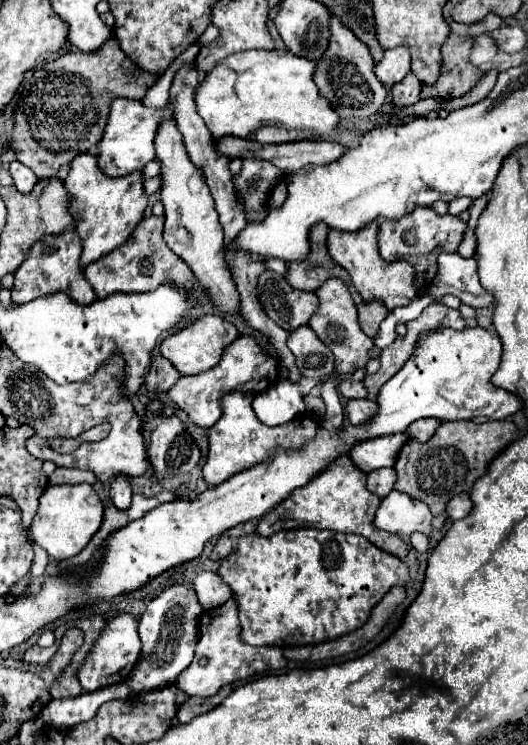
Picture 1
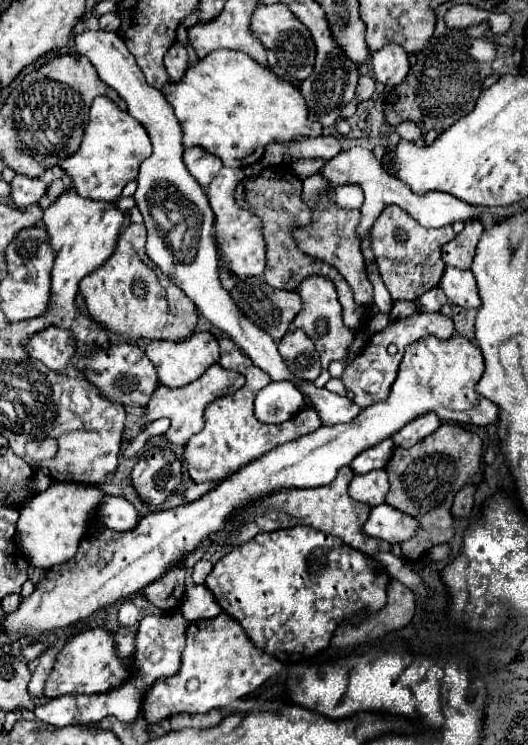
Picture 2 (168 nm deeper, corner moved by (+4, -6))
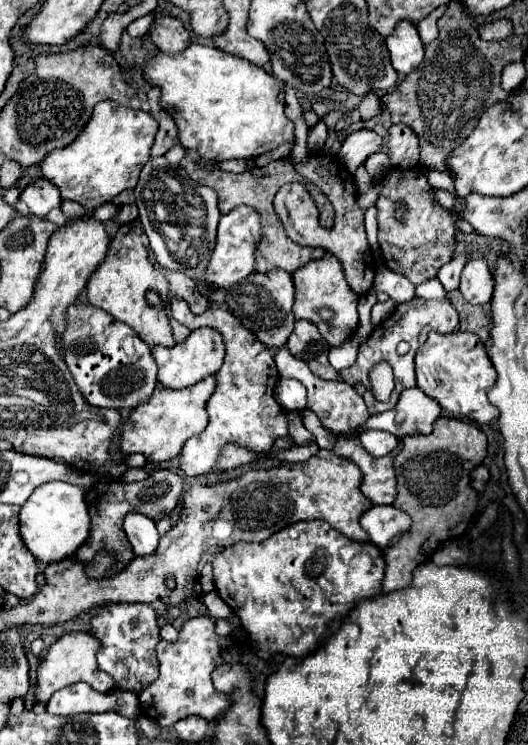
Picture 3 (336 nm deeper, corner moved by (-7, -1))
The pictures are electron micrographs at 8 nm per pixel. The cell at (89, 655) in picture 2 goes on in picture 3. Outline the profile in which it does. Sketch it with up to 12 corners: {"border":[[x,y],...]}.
{"border":[[68,632],[46,650],[36,700],[86,682],[110,692],[116,682],[98,670],[100,640]]}

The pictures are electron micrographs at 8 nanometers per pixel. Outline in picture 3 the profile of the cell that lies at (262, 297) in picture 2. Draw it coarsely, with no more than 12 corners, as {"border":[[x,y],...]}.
{"border":[[254,272],[226,304],[270,348],[294,330],[294,282]]}

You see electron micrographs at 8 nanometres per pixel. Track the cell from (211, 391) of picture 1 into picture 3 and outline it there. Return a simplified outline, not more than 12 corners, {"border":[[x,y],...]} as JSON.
{"border":[[216,374],[158,386],[122,426],[124,454],[176,458],[208,424]]}

